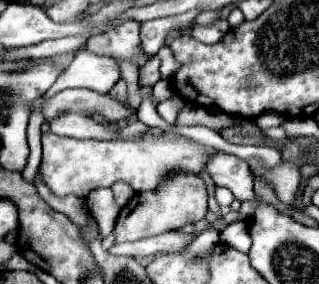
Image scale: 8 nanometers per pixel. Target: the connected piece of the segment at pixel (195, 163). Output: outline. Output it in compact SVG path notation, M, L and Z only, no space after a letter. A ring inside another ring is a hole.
M173 132L145 134L135 141L93 141L93 139L71 139L53 133L43 133L43 159L41 159L41 181L57 195L77 195L85 199L93 189L111 187L117 181L125 181L133 191L153 191L173 173L201 173L205 161L213 149L207 149L187 137Z

